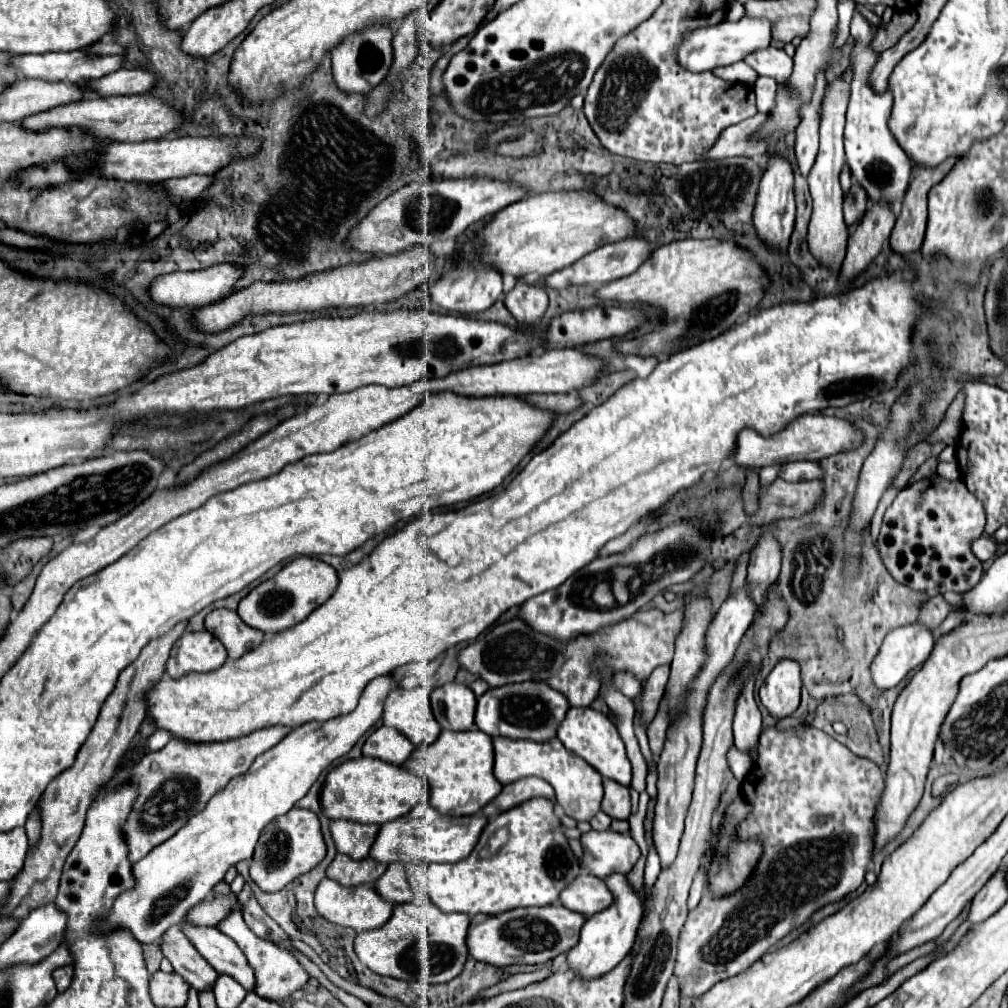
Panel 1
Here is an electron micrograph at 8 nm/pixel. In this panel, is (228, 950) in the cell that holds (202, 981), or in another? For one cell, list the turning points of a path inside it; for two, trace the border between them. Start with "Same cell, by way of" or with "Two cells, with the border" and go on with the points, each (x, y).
Two cells, with the border (179, 926), (182, 928), (184, 935), (190, 940), (190, 943), (198, 950), (198, 953), (219, 974)

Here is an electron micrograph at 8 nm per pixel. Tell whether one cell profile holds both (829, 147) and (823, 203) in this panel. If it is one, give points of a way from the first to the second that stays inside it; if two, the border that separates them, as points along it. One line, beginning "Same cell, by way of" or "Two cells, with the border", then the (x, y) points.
Same cell, by way of (829, 156), (813, 177)

